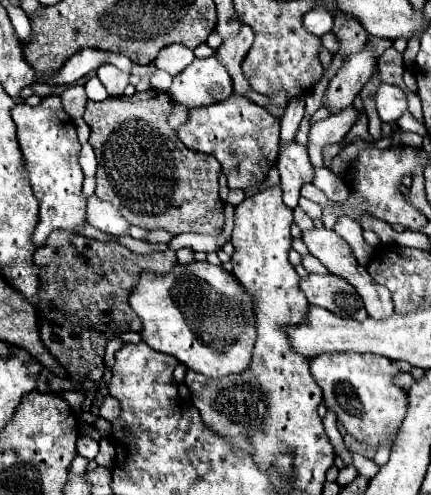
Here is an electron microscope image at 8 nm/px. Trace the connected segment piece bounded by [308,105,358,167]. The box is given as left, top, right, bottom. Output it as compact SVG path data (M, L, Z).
M350 105L342 109L340 113L330 115L328 119L312 123L308 139L312 143L312 165L314 167L322 167L322 149L332 143L340 143L350 131L350 127L356 123L356 115L358 111Z

